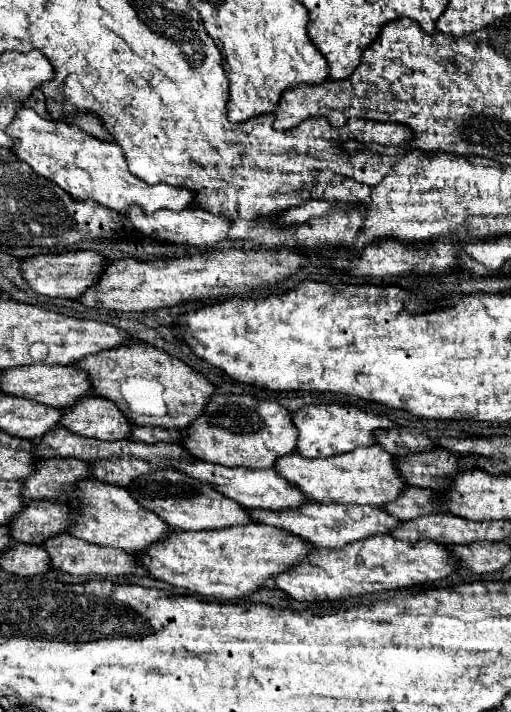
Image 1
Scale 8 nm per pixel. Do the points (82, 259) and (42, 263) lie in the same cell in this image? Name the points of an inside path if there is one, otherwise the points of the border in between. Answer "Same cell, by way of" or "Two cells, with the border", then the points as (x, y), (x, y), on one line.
Same cell, by way of (61, 261)

